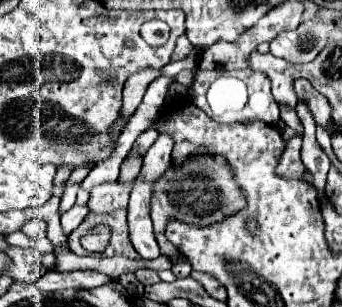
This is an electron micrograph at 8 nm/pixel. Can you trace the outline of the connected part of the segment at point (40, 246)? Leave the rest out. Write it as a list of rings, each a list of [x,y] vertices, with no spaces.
[[[43,215],[39,217],[33,217],[29,221],[23,223],[21,231],[33,239],[33,249],[37,249],[39,253],[53,253],[53,245],[51,241],[47,239],[47,219]]]

